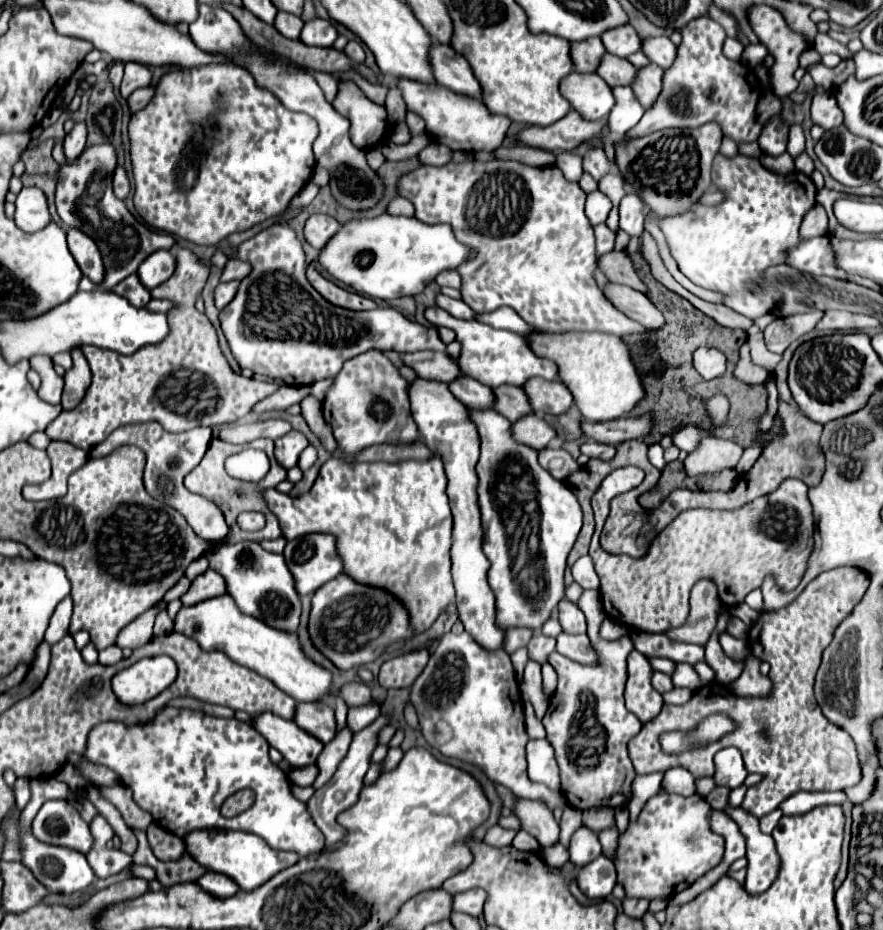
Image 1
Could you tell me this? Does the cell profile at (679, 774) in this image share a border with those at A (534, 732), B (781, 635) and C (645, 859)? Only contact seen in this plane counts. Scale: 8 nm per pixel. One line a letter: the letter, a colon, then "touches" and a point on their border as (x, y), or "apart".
A: apart
B: touches (682, 767)
C: touches (681, 795)

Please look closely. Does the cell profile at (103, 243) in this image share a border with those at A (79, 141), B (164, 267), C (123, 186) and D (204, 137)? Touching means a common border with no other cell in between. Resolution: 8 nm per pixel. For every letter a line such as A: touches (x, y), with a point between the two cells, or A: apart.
A: touches (78, 155)
B: touches (151, 254)
C: touches (113, 188)
D: touches (158, 229)

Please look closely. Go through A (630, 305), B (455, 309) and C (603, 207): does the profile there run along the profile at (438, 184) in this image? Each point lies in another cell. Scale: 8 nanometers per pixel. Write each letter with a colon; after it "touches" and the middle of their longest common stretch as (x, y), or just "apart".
A: touches (624, 313)
B: touches (469, 306)
C: touches (585, 212)

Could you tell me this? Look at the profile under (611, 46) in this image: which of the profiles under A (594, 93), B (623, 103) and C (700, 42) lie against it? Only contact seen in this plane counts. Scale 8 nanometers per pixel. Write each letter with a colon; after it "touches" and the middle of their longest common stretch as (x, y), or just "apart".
A: apart
B: apart
C: apart

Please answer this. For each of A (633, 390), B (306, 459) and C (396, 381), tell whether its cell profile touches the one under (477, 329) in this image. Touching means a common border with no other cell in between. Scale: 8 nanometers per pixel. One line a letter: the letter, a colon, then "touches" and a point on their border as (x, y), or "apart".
A: touches (544, 357)
B: apart
C: apart

